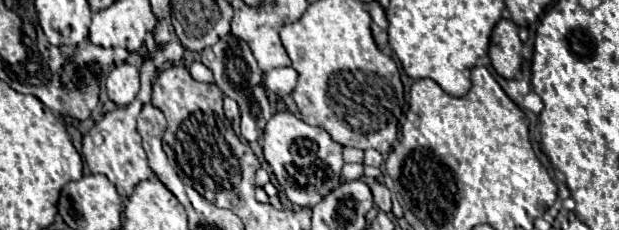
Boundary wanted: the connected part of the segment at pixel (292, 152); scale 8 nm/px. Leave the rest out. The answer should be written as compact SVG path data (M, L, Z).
M277 111L263 131L263 155L271 165L277 181L285 187L291 203L315 207L339 181L343 167L343 147L321 127L311 127L289 111Z

